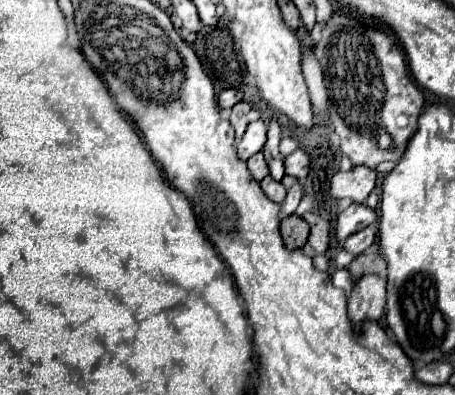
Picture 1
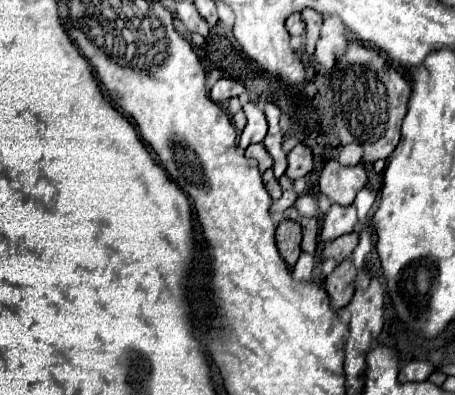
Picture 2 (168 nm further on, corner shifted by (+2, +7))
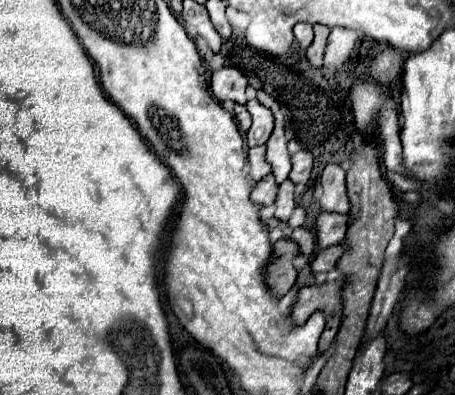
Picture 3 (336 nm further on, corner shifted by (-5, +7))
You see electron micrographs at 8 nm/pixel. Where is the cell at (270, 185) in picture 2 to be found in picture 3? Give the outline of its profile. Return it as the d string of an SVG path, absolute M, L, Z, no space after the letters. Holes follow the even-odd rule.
M267 174L263 180L259 180L251 192L251 200L257 202L257 204L263 204L263 206L269 206L275 202L275 196L277 196L277 182L275 182L275 176Z

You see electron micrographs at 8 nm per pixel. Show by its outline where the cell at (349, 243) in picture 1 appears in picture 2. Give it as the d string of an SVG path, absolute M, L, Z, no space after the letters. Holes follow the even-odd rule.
M350 232L350 234L344 234L344 236L332 240L330 244L324 246L322 260L328 260L328 258L334 258L336 262L346 260L352 254L352 250L358 246L358 240L360 240L360 236L356 232Z

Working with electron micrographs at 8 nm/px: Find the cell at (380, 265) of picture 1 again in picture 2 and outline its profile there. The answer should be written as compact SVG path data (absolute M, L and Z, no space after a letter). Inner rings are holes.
M344 260L344 262L340 262L340 264L334 268L334 272L332 272L330 276L324 278L322 286L324 286L324 290L328 292L328 296L330 296L330 306L332 306L334 310L344 308L344 306L352 300L356 274L358 274L356 266L354 266L352 262L348 262L348 260Z

